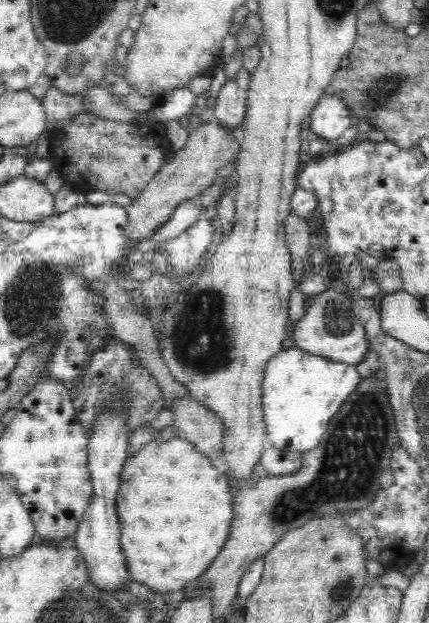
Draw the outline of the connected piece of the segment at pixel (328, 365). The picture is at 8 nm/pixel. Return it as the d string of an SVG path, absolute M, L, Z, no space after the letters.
M290 347L276 353L267 363L262 382L263 420L267 427L267 445L279 450L307 452L322 441L330 419L338 413L340 406L361 382L361 375L356 364L347 364L310 355L297 347Z

